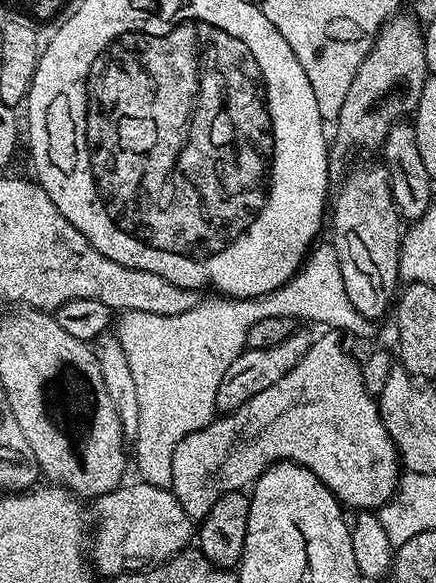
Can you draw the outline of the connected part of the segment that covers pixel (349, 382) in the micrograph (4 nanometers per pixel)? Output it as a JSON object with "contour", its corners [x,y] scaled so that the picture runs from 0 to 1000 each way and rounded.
{"contour":[[[755,566],[720,580],[683,624],[635,657],[408,762],[390,839],[433,889],[466,892],[509,849],[557,842],[596,820],[610,801],[640,791],[679,792],[720,810],[791,870],[812,868],[830,878],[867,875],[901,852],[917,818],[915,779],[874,720],[869,691],[835,655],[833,633],[798,607],[782,580],[773,568]]]}

